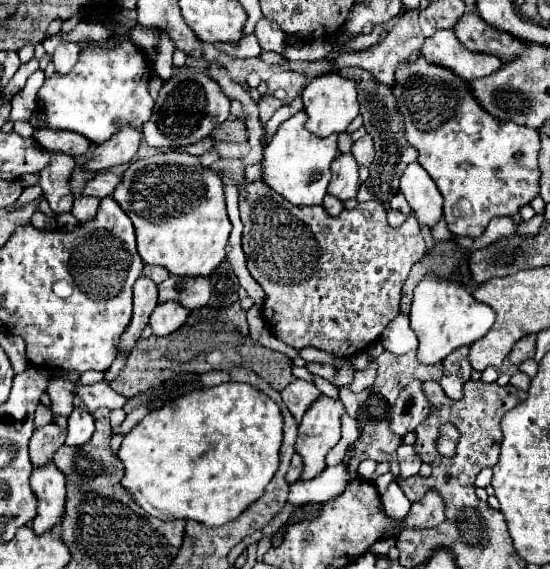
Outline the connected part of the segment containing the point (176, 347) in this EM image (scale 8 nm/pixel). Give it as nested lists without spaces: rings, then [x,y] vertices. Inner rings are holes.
[[[232,303],[224,309],[214,309],[206,305],[190,311],[188,321],[182,325],[180,331],[170,333],[166,337],[152,335],[148,339],[138,339],[132,355],[128,357],[128,363],[114,381],[108,381],[108,385],[120,395],[132,397],[154,389],[160,383],[182,373],[206,373],[214,369],[228,371],[234,367],[246,367],[258,373],[276,391],[282,391],[294,379],[290,371],[290,359],[286,355],[272,351],[250,337],[246,311],[240,307],[240,303]]]

